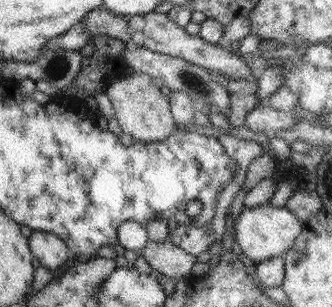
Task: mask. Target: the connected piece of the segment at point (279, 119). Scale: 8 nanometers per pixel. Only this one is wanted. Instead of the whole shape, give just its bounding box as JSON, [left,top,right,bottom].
[245,106,296,135]

